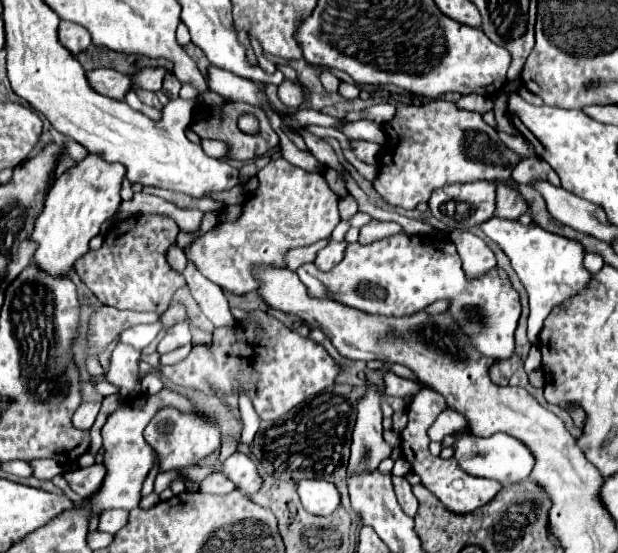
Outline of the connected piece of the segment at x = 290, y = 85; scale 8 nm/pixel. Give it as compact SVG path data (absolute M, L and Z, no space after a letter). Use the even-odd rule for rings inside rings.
M284 80L278 86L278 96L282 100L284 106L288 108L298 108L304 100L304 88L300 82L292 82L292 80Z

